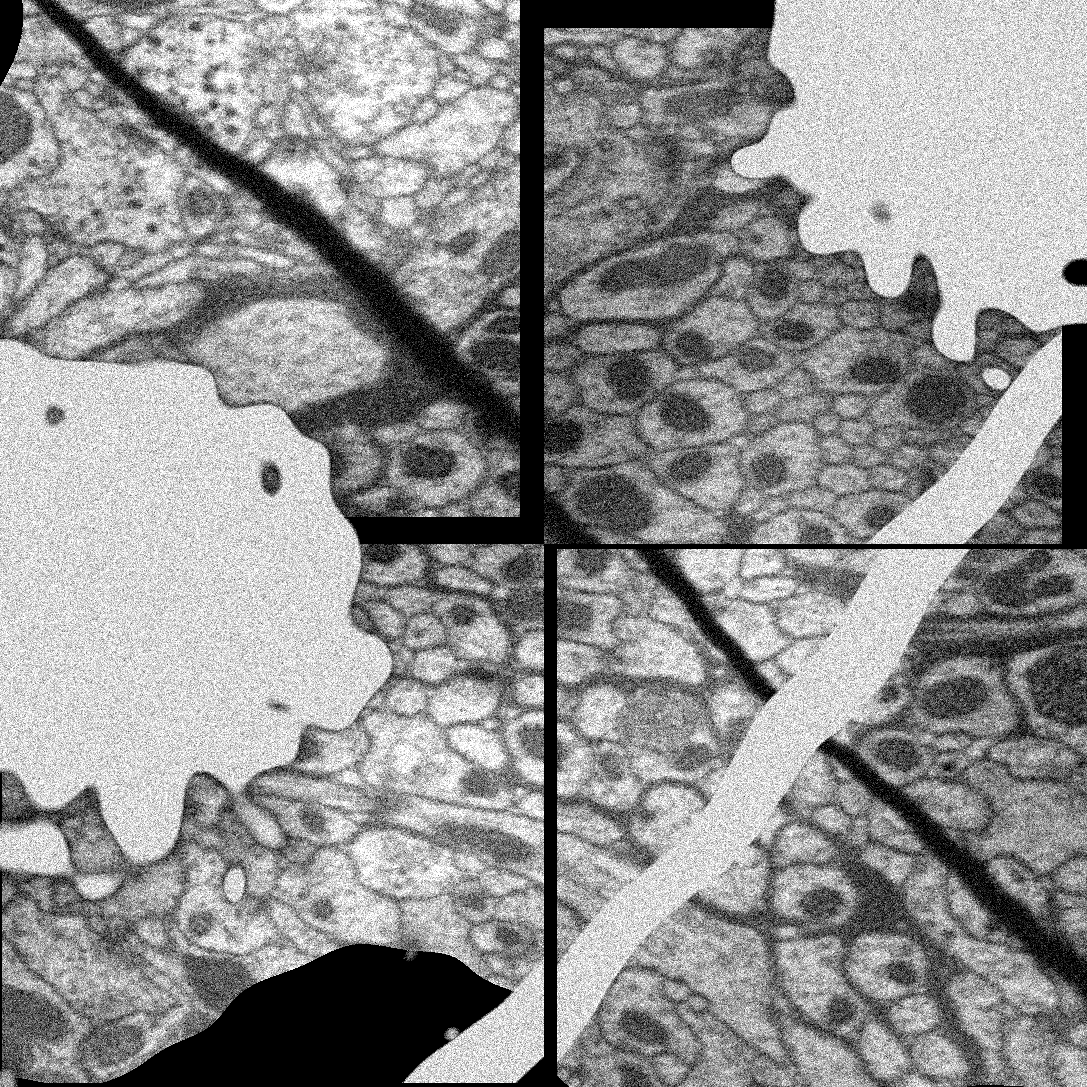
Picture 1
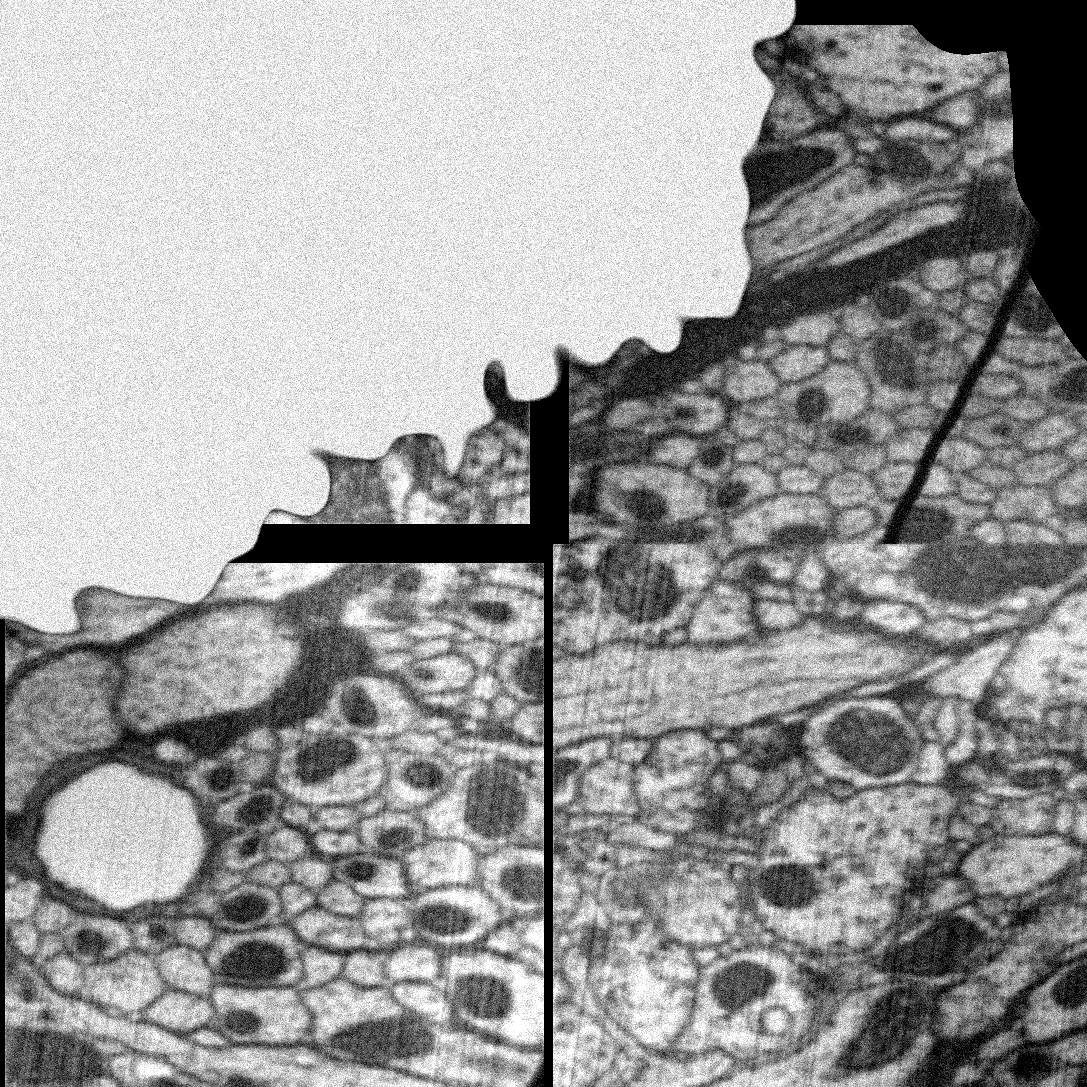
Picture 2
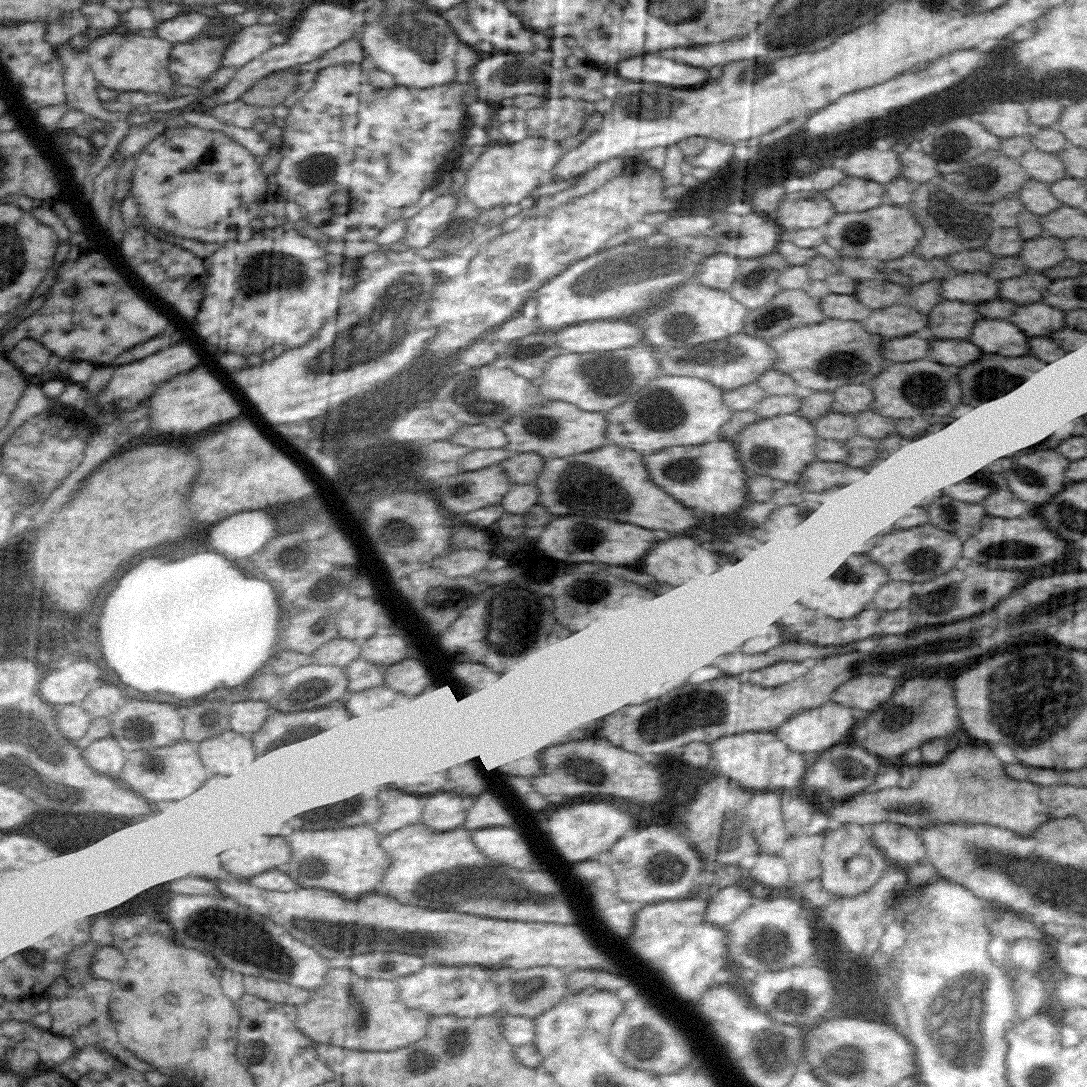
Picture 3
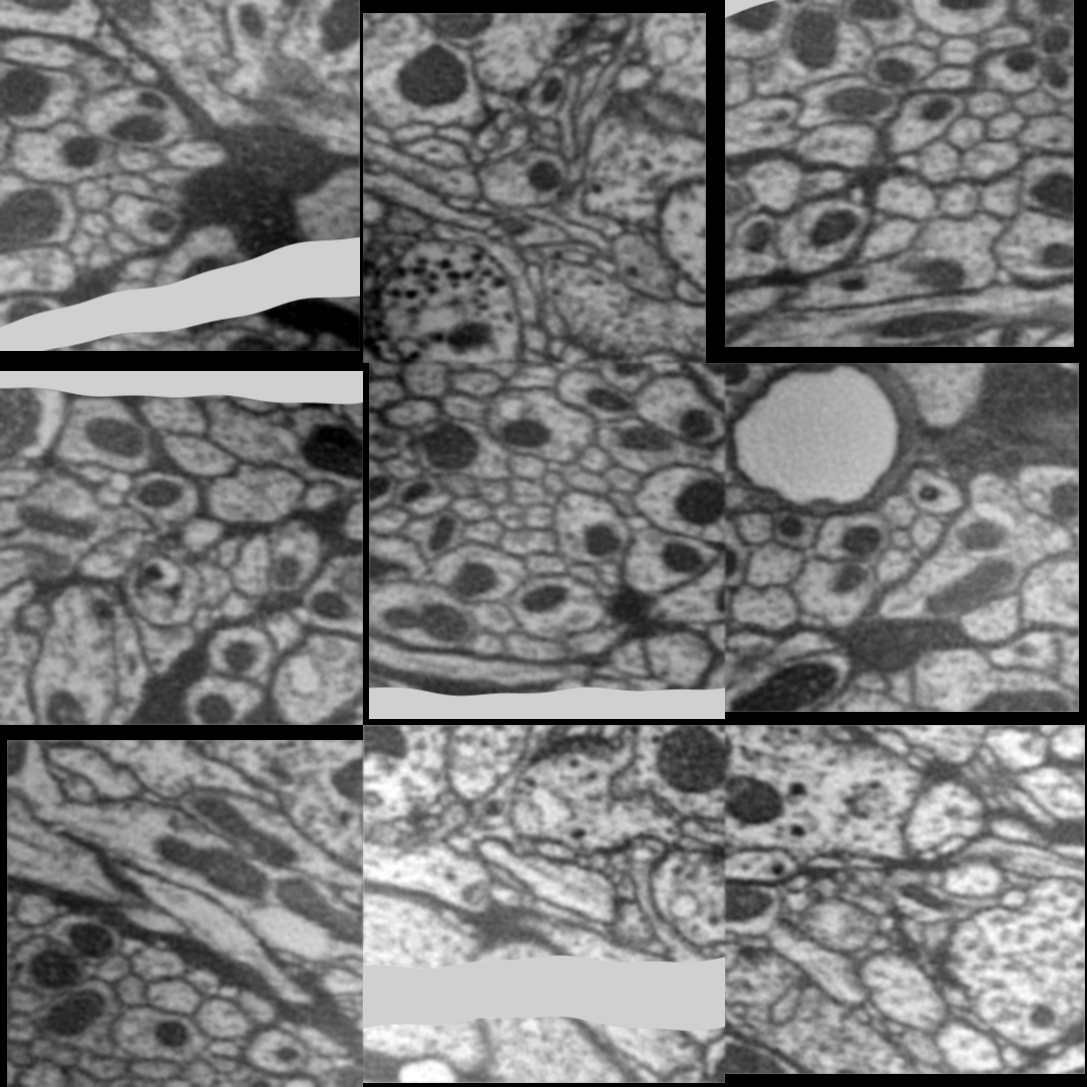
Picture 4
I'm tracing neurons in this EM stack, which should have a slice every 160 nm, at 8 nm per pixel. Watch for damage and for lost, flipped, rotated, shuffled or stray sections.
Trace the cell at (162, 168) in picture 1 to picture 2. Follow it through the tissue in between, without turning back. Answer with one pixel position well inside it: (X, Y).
(565, 1049)

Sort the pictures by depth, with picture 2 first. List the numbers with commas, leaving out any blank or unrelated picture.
2, 3, 4, 1

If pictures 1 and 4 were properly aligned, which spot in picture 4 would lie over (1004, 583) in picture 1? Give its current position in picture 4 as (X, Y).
(429, 619)

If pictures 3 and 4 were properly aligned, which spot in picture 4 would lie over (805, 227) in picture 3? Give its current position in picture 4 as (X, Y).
(236, 1035)

